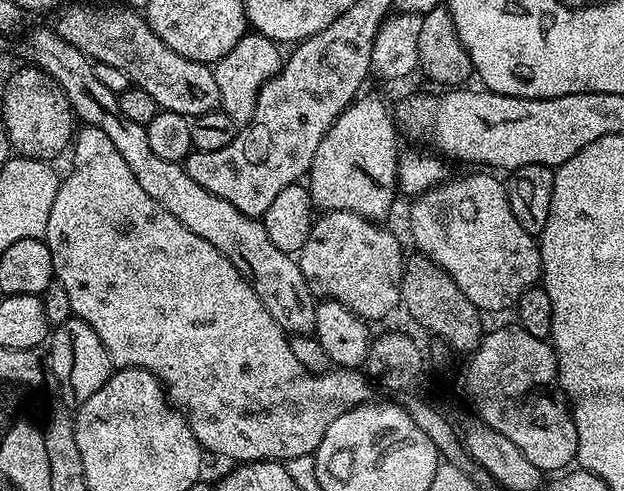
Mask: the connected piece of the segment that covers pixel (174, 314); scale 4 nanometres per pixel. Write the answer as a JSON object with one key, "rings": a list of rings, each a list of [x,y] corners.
{"rings":[[[81,126],[74,135],[72,155],[73,172],[60,181],[60,188],[54,197],[54,205],[50,208],[50,221],[46,221],[46,233],[43,240],[50,249],[55,282],[60,283],[62,289],[66,289],[66,294],[70,296],[70,309],[73,316],[86,321],[86,325],[90,325],[90,329],[98,333],[98,341],[106,345],[106,353],[112,359],[113,368],[141,367],[156,376],[166,388],[166,394],[172,406],[184,416],[184,420],[190,425],[194,437],[205,452],[213,451],[216,455],[237,459],[235,462],[240,465],[261,461],[287,461],[307,455],[315,456],[322,437],[326,437],[326,429],[330,429],[333,421],[338,421],[342,413],[360,407],[373,398],[372,380],[360,369],[333,369],[325,375],[315,375],[302,369],[298,357],[294,357],[294,352],[290,350],[289,336],[278,325],[278,321],[274,321],[274,317],[266,313],[266,305],[258,301],[258,293],[254,293],[254,289],[242,277],[242,273],[234,269],[234,265],[230,265],[230,261],[226,261],[226,257],[222,257],[222,253],[218,253],[218,249],[214,249],[210,241],[198,237],[198,233],[190,233],[190,229],[186,229],[186,225],[182,225],[178,217],[166,213],[166,209],[162,209],[162,205],[158,205],[158,201],[154,201],[154,197],[150,197],[150,193],[146,193],[142,185],[138,185],[134,173],[130,173],[130,165],[126,165],[122,153],[114,149],[110,137],[106,137],[102,129]]]}

